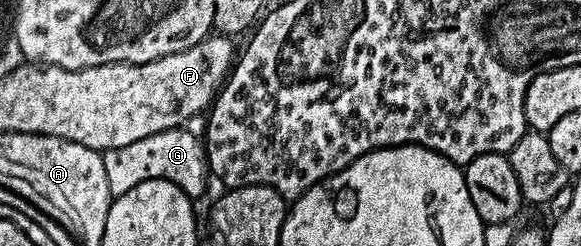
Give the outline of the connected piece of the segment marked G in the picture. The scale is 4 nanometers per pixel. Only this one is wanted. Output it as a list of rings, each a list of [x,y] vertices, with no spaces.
[[[190,128],[165,130],[144,140],[136,140],[136,144],[112,148],[102,154],[102,159],[104,172],[108,175],[108,188],[116,196],[136,188],[136,184],[142,184],[144,180],[157,178],[176,184],[192,200],[198,200],[206,190],[206,178],[208,179],[206,147],[203,139],[199,135],[197,138]]]

